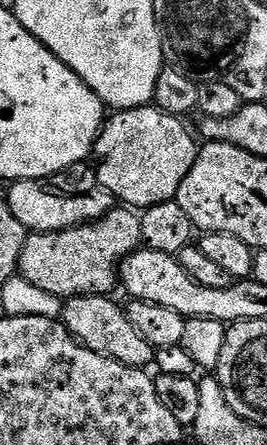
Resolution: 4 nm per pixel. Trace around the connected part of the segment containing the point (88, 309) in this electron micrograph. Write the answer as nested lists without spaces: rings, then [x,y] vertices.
[[[75,296],[64,301],[65,329],[87,350],[125,364],[128,368],[148,369],[155,360],[155,349],[135,326],[131,326],[129,313],[108,296]]]

